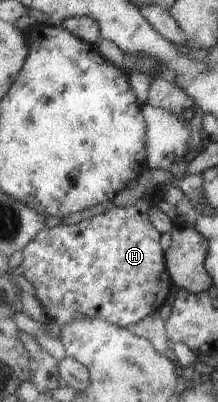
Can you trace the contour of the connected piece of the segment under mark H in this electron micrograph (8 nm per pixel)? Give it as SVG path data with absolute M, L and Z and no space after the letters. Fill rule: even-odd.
M148 199L122 208L114 205L109 211L90 217L76 225L62 225L38 233L23 250L20 273L32 283L38 300L52 321L60 327L76 319L99 318L117 327L129 328L156 314L170 295L173 280L169 275L160 233L150 221Z

